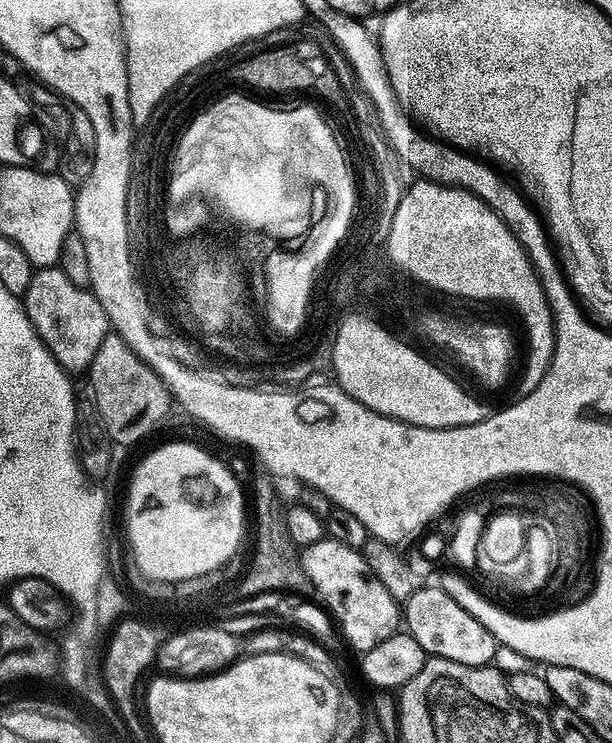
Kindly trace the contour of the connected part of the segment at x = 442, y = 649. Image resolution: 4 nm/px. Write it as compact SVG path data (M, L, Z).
M421 586L417 592L410 594L410 598L402 604L402 620L408 635L414 637L418 646L422 646L422 650L428 656L441 656L450 662L462 662L462 666L482 666L493 663L497 643L490 630L486 630L486 626L482 626L482 622L478 622L474 614L466 614L466 610L462 610L460 601L450 598L450 594L446 594L438 586L432 588Z

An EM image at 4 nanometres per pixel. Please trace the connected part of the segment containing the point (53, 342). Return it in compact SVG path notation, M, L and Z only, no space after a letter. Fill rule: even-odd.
M59 266L36 268L30 278L30 286L22 297L22 303L34 330L42 338L42 342L50 350L52 357L64 367L64 371L69 374L87 373L88 367L94 362L94 354L98 354L98 346L102 346L102 342L110 334L106 310L102 310L102 302L98 302L96 295L88 288L74 286L74 282L66 278L66 274Z

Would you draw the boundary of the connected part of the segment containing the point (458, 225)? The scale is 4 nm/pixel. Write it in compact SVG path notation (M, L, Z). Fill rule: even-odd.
M423 178L415 181L400 200L386 239L391 243L392 256L404 268L416 272L420 280L448 288L448 292L468 292L481 302L501 300L514 306L516 315L524 323L526 339L532 344L532 360L552 361L556 345L556 324L536 269L524 247L514 238L500 240L500 215L477 196L469 195L468 216L464 216L463 188L450 188L434 184Z

